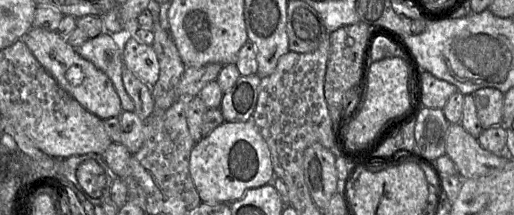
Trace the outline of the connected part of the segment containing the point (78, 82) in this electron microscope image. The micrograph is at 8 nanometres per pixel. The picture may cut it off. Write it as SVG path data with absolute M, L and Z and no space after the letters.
M32 27L23 41L40 63L40 65L56 80L59 86L77 100L86 110L102 120L119 117L123 112L120 98L109 77L95 65L81 57L57 31L49 31Z

